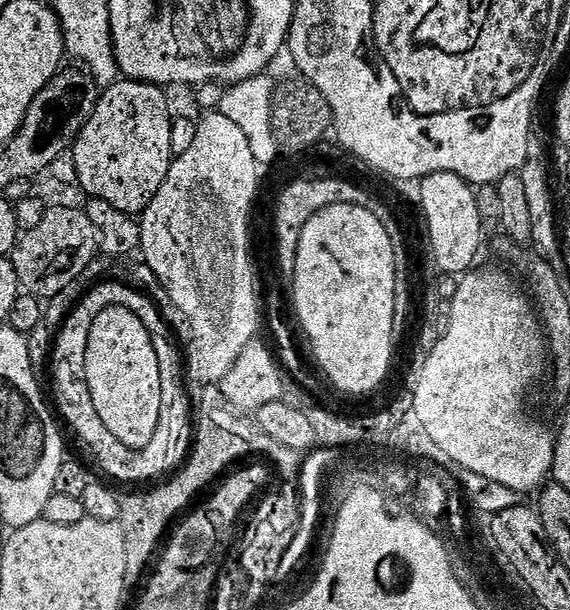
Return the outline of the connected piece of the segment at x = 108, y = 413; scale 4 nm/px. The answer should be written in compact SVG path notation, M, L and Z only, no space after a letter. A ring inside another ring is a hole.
M117 307L103 310L94 318L89 330L86 346L86 382L90 390L90 398L94 398L95 419L106 424L106 430L114 434L114 438L128 448L141 450L154 438L158 428L159 415L162 412L162 373L159 370L158 354L155 344L139 317L128 307Z

